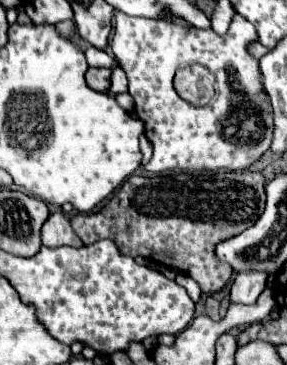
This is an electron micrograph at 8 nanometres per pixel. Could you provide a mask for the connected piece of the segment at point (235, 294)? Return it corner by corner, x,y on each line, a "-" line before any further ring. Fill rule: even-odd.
243,271
235,277
229,293
229,301
233,303
255,303
261,291
265,289
267,275
263,271

